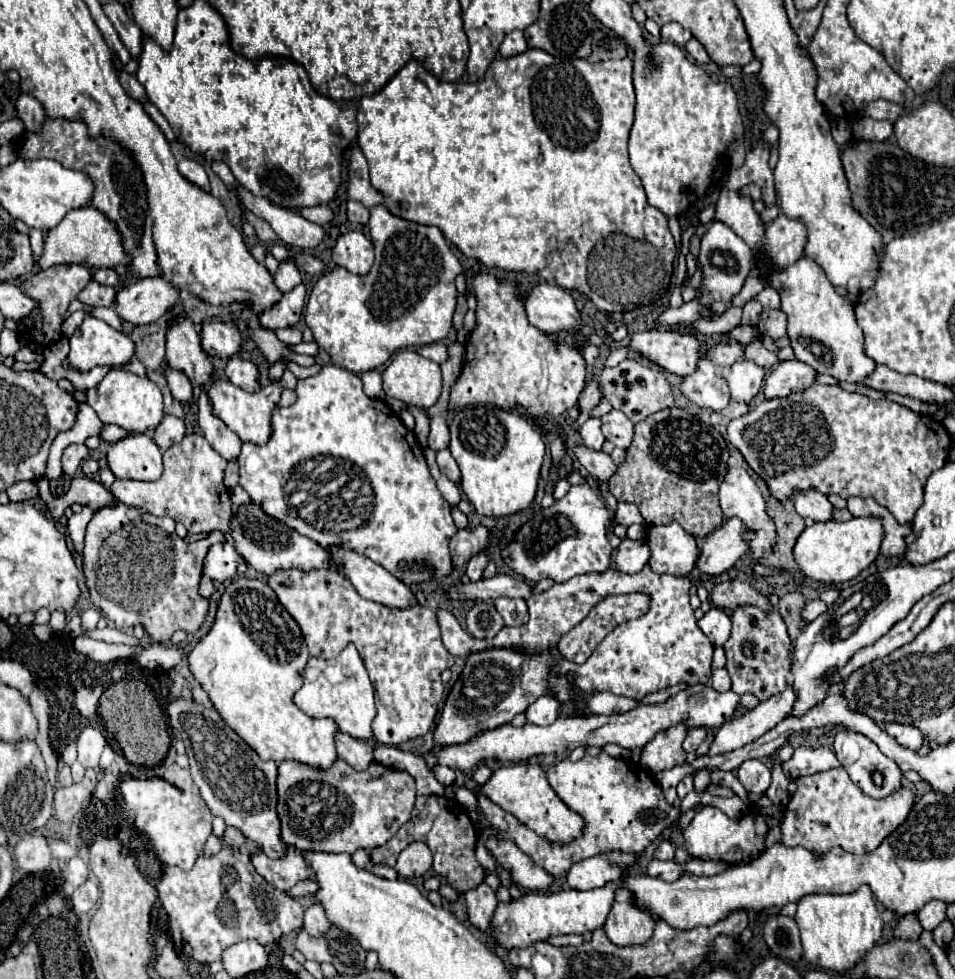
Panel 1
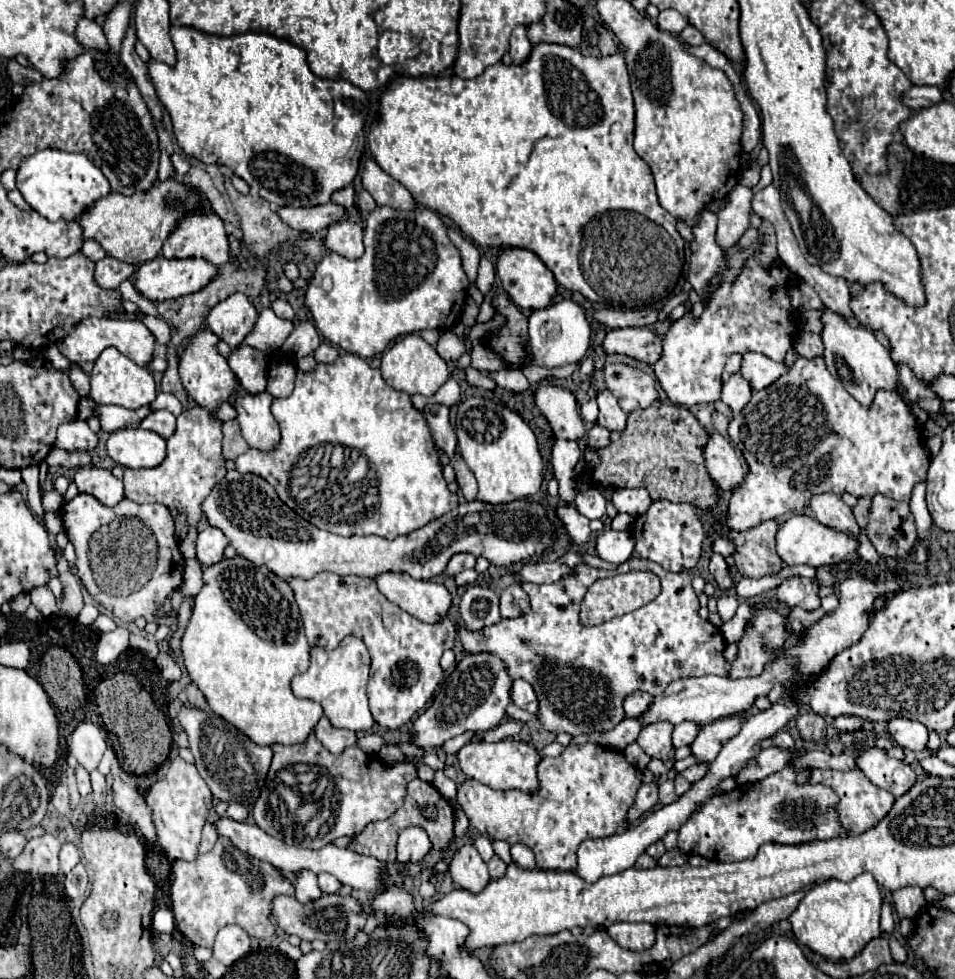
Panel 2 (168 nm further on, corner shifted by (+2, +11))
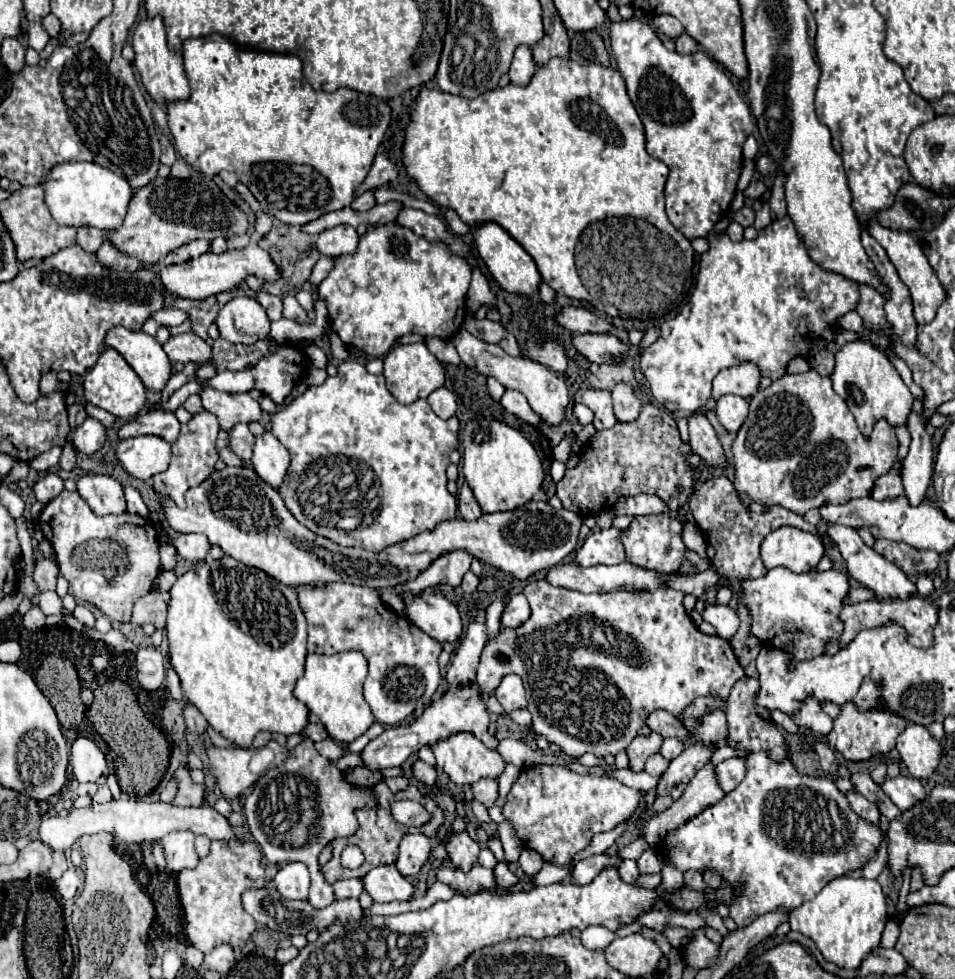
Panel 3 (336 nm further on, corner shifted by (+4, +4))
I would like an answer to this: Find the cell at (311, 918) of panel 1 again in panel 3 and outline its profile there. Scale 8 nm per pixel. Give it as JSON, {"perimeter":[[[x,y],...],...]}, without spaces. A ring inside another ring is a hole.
{"perimeter":[[[292,862],[284,864],[278,874],[274,876],[278,892],[286,900],[306,900],[308,898],[308,886],[310,886],[310,874],[306,864]]]}

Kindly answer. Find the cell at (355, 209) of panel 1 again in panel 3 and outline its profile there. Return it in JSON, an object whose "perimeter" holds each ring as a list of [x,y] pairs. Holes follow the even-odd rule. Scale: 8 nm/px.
{"perimeter":[[[366,190],[364,194],[360,194],[360,196],[352,202],[352,210],[368,212],[374,204],[376,204],[376,200],[374,200],[374,190]]]}

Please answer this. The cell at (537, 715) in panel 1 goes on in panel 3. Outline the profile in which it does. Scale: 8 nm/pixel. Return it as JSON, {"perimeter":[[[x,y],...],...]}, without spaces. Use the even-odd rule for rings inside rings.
{"perimeter":[[[516,674],[504,676],[504,680],[502,680],[500,686],[496,688],[494,696],[496,696],[498,702],[504,706],[506,712],[512,712],[512,710],[516,710],[516,708],[524,708],[524,706],[526,706],[524,686],[522,686],[520,676],[516,676]]]}

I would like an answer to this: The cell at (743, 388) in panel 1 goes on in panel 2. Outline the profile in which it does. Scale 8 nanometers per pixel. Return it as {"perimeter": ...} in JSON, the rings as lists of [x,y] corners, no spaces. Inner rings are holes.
{"perimeter":[[[734,373],[730,375],[730,379],[724,383],[722,387],[722,401],[734,411],[734,413],[740,413],[742,407],[750,401],[750,383],[742,377],[742,373]]]}

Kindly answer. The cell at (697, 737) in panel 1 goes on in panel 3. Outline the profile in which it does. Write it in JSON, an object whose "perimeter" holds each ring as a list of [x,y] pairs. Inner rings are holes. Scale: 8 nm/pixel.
{"perimeter":[[[666,738],[662,742],[662,748],[660,748],[660,754],[666,758],[666,760],[674,760],[678,754],[682,754],[684,750],[684,742],[680,742],[678,738]]]}

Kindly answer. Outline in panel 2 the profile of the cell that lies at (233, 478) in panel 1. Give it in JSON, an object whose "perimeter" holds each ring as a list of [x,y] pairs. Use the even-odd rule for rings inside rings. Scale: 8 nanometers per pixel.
{"perimeter":[[[230,419],[222,425],[222,431],[224,431],[224,441],[222,441],[222,447],[224,447],[224,457],[230,459],[230,461],[236,461],[238,455],[246,453],[248,451],[248,443],[244,441],[244,437],[240,435],[240,427],[236,423],[236,419]]]}

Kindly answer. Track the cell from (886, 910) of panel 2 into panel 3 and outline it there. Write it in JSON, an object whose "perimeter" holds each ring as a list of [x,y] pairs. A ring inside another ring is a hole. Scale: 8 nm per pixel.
{"perimeter":[[[888,920],[886,930],[884,930],[884,934],[882,934],[880,946],[882,946],[882,948],[894,948],[896,942],[898,942],[898,922],[896,922],[896,920]]]}

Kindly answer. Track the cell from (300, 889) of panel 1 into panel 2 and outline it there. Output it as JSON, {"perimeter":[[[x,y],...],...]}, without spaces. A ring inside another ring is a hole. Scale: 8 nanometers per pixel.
{"perimeter":[[[320,873],[318,875],[318,883],[320,883],[320,889],[324,893],[336,893],[342,887],[342,883],[334,875],[330,875],[330,873]]]}

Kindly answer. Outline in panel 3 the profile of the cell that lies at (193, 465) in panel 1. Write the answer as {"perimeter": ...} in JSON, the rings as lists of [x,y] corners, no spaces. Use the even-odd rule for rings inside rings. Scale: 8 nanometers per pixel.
{"perimeter":[[[210,412],[194,414],[194,418],[188,424],[182,426],[178,440],[172,444],[172,462],[170,462],[168,470],[160,472],[152,478],[154,490],[164,494],[164,496],[170,496],[180,508],[184,508],[186,506],[184,504],[186,490],[190,486],[196,486],[202,480],[206,480],[214,470],[214,464],[218,460],[218,454],[216,454],[216,448],[214,448],[214,440],[216,440],[218,430],[220,430],[220,424],[218,424],[216,416],[212,416]]]}

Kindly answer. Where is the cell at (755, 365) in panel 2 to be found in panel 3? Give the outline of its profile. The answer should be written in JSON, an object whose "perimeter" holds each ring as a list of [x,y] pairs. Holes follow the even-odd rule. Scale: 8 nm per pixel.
{"perimeter":[[[750,362],[720,370],[712,382],[712,398],[718,400],[724,394],[750,398],[758,392],[758,382],[760,382],[760,370]]]}

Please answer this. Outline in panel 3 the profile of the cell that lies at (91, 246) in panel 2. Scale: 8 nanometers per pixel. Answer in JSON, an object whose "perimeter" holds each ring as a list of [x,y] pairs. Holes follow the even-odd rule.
{"perimeter":[[[80,226],[78,228],[78,238],[76,242],[86,250],[86,252],[96,252],[100,248],[100,244],[104,242],[106,234],[98,228],[88,228],[88,226]]]}

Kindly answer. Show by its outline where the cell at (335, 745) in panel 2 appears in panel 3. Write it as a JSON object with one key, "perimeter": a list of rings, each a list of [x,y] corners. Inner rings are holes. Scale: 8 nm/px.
{"perimeter":[[[310,722],[310,724],[306,724],[306,728],[304,728],[304,734],[306,734],[310,740],[314,740],[314,742],[320,742],[320,740],[326,736],[324,728],[322,728],[320,724],[316,724],[316,722]]]}

